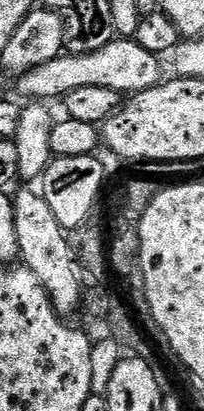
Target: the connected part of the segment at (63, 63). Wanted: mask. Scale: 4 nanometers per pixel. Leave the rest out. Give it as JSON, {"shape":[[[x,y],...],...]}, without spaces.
{"shape":[[[118,38],[87,54],[63,53],[48,64],[32,68],[17,79],[18,90],[26,100],[61,99],[76,88],[112,88],[123,96],[133,96],[158,85],[163,77],[159,55],[148,52],[136,40]]]}

